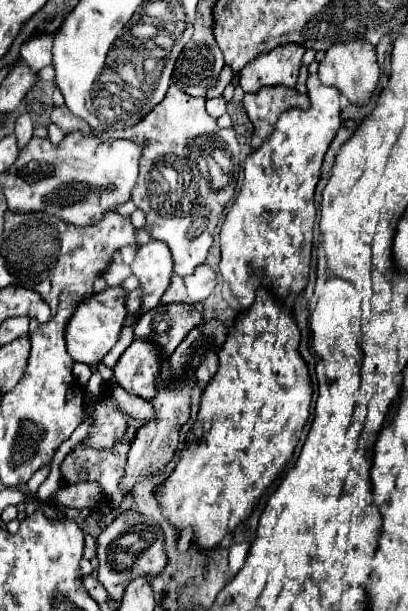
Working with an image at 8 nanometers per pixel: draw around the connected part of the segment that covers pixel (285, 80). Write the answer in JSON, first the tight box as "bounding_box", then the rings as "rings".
{"bounding_box":[240,43,302,93],"rings":[[[294,43],[280,45],[270,53],[262,53],[240,73],[240,87],[244,89],[244,93],[256,93],[260,87],[266,85],[294,87],[298,69],[302,65],[302,55],[302,45]]]}

